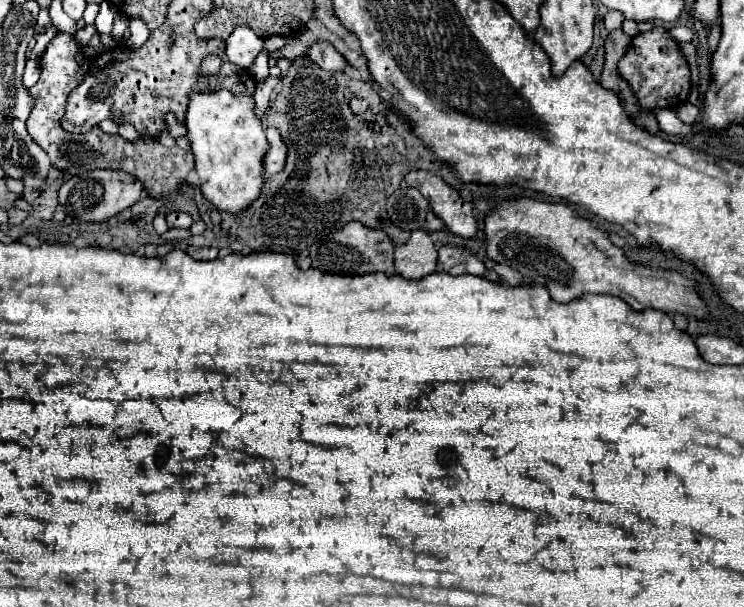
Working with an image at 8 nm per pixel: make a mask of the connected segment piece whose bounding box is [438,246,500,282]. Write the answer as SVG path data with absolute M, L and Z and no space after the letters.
M456 246L440 248L438 272L446 272L446 274L452 274L452 276L474 274L474 276L484 276L492 282L500 280L498 274L494 270L488 270L476 256L468 254L464 248L456 248Z

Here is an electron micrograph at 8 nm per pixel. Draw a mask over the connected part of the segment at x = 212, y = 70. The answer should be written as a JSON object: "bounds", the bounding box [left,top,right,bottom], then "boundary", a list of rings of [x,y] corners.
{"bounds":[198,54,222,76],"boundary":[[[210,54],[210,56],[206,56],[206,58],[202,60],[198,74],[200,74],[200,76],[216,76],[218,70],[220,70],[220,64],[222,64],[220,58],[214,56],[214,54]]]}

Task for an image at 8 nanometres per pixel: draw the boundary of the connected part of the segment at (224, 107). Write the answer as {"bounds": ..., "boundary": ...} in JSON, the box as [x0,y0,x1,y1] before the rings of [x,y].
{"bounds":[186,90,270,214],"boundary":[[[226,90],[212,94],[192,92],[186,112],[186,128],[204,198],[218,210],[228,214],[244,214],[262,192],[262,164],[270,148],[260,118],[254,114],[254,98],[230,96]]]}

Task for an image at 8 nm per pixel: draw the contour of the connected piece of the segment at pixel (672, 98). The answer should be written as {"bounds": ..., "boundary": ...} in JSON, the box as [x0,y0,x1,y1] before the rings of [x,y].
{"bounds":[618,28,690,112],"boundary":[[[654,28],[632,38],[628,52],[618,62],[618,74],[630,84],[644,110],[656,112],[662,108],[678,108],[690,94],[690,70],[676,40],[666,28]]]}

